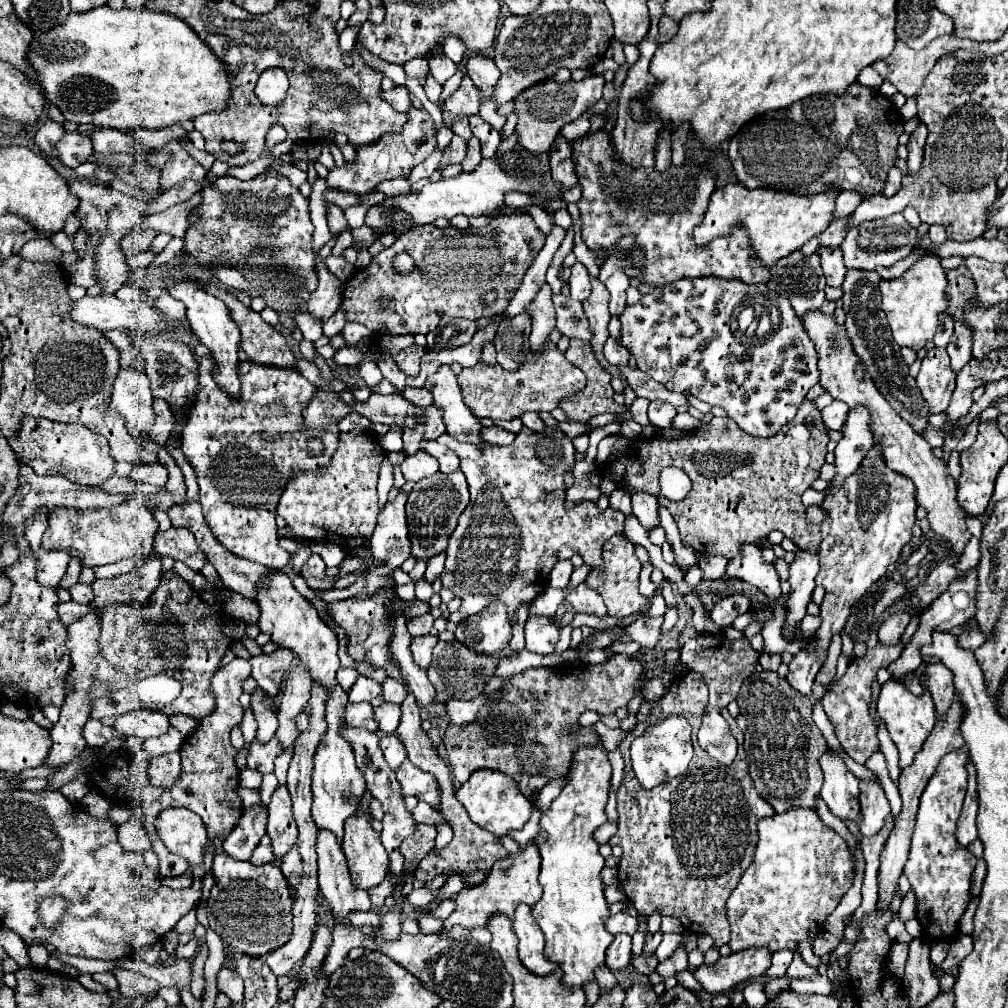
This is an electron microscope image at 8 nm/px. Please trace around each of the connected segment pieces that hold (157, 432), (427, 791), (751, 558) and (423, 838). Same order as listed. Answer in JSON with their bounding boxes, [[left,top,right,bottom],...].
[[149,399,173,445],[397,759,441,809],[725,545,781,599],[397,825,437,883]]

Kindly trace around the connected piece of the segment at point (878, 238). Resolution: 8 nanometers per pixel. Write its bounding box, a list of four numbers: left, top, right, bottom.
[841,213,917,271]

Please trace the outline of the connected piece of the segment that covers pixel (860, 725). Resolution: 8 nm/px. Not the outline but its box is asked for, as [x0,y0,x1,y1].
[821,643,901,763]

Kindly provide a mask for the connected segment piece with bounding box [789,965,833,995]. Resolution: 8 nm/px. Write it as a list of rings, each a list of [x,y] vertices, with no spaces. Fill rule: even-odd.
[[[822,965],[822,975],[812,979],[792,979],[789,987],[801,993],[819,993],[821,995],[831,995],[833,988],[826,974],[826,966]]]

